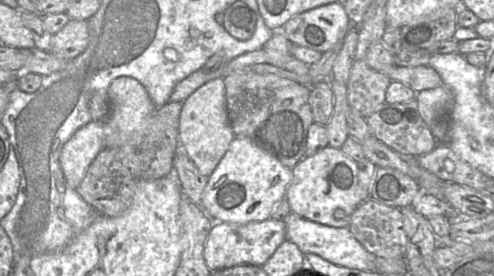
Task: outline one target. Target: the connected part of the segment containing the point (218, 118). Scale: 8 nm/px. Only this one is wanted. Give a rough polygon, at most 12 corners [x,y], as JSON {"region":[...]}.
{"region":[[222,77],[183,102],[179,141],[203,175],[234,136]]}

